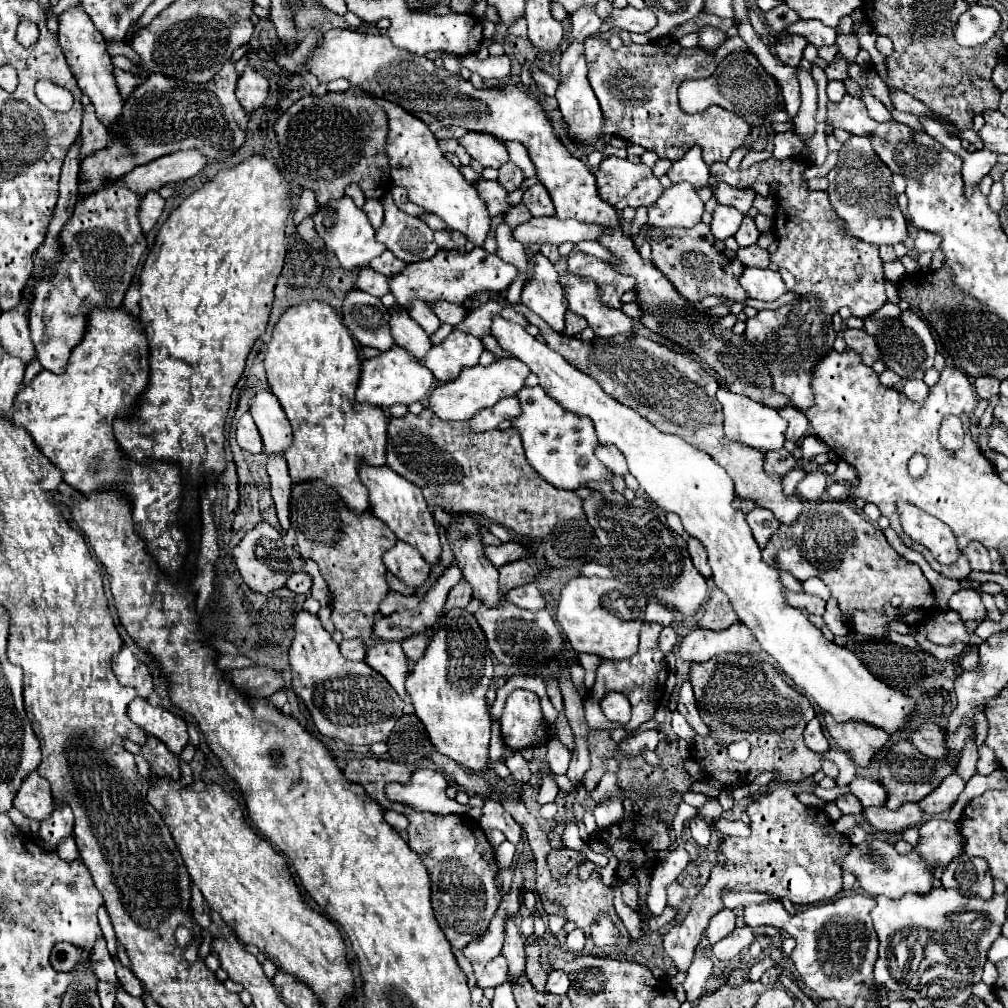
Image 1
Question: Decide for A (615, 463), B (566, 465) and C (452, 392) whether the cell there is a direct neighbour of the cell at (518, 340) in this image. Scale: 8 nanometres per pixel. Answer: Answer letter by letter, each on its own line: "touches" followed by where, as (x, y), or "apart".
A: touches (619, 451)
B: touches (571, 411)
C: touches (523, 363)

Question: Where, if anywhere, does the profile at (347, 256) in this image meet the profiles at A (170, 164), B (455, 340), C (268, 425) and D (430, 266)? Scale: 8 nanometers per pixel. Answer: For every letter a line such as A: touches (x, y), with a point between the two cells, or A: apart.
A: apart
B: apart
C: apart
D: apart

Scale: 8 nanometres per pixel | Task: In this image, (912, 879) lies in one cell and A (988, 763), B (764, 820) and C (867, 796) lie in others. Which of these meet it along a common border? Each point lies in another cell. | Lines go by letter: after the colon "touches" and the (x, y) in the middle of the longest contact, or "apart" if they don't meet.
A: apart
B: touches (844, 857)
C: apart

